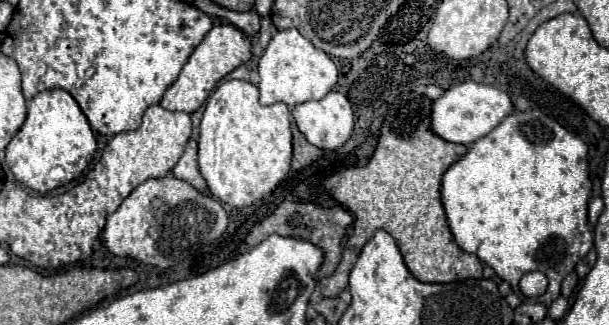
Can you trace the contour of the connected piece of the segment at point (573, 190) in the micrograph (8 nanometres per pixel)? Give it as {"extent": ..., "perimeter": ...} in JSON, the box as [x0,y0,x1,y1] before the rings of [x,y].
{"extent":[442,110,592,306],"perimeter":[[[516,110],[504,118],[488,136],[474,142],[468,154],[454,162],[442,178],[442,204],[456,244],[464,252],[476,254],[482,262],[492,266],[518,296],[522,296],[518,280],[524,274],[532,270],[544,272],[550,282],[548,290],[534,300],[544,306],[550,306],[560,296],[564,276],[568,276],[576,262],[592,248],[592,228],[588,222],[590,194],[592,182],[588,176],[588,146],[540,110]]]}

